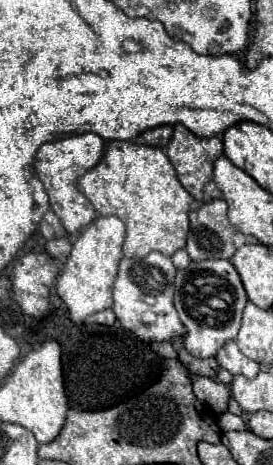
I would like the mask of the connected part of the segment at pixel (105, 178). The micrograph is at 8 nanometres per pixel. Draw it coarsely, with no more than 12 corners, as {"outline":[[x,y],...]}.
{"outline":[[107,142],[79,178],[123,258],[185,248],[193,196],[161,148]]}

